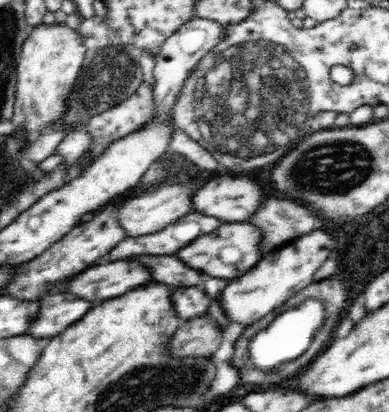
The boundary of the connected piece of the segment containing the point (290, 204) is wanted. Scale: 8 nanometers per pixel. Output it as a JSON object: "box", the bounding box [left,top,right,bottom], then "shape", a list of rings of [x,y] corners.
{"box":[246,198,316,257],"shape":[[[288,198],[265,200],[252,214],[246,223],[258,227],[262,234],[258,245],[260,257],[315,230],[316,215],[313,211]]]}

